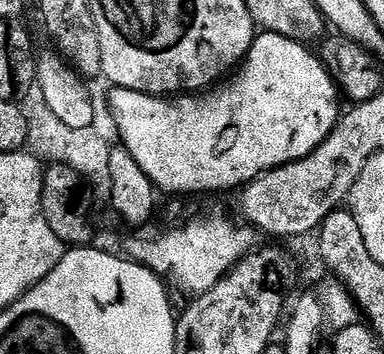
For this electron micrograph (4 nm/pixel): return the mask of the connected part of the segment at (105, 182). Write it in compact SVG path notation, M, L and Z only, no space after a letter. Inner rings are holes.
M92 76L87 81L92 100L91 126L66 126L51 111L40 84L33 81L24 89L19 103L27 123L28 142L26 149L38 159L71 166L86 178L92 197L106 203L111 196L111 154L118 141L114 115L111 114L109 92L112 84L106 76Z

